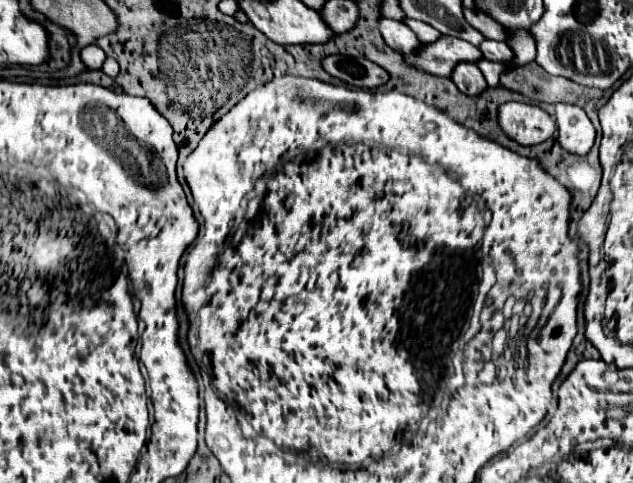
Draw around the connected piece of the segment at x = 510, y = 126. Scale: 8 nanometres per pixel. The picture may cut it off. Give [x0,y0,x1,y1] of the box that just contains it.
[499,103,555,145]

